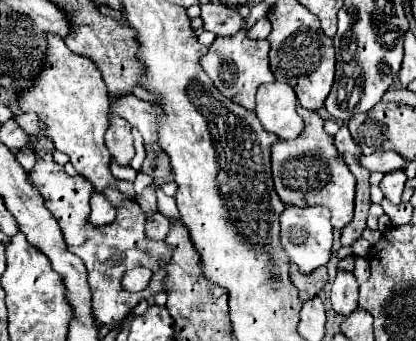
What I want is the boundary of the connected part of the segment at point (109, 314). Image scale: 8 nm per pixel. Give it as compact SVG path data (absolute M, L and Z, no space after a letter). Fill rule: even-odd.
M45 151L45 155L37 157L35 167L29 171L29 181L41 193L45 207L57 219L57 223L63 231L63 239L67 243L67 249L71 253L75 253L77 257L81 257L85 267L87 267L89 285L93 291L93 313L95 313L95 319L99 323L103 323L103 325L121 323L139 301L149 299L153 295L165 291L163 279L165 279L165 265L171 261L171 247L165 241L147 239L147 235L145 235L147 219L145 219L137 201L127 199L123 193L119 193L119 189L115 185L105 187L103 195L115 207L117 217L109 225L93 227L93 223L89 221L89 213L91 213L89 197L95 193L95 189L93 189L93 183L89 179L85 179L83 175L75 175L75 177L67 175L63 171L63 167L53 161L53 155L49 151ZM137 265L149 267L153 271L151 283L145 291L127 293L121 287L123 273L127 269L137 267Z

